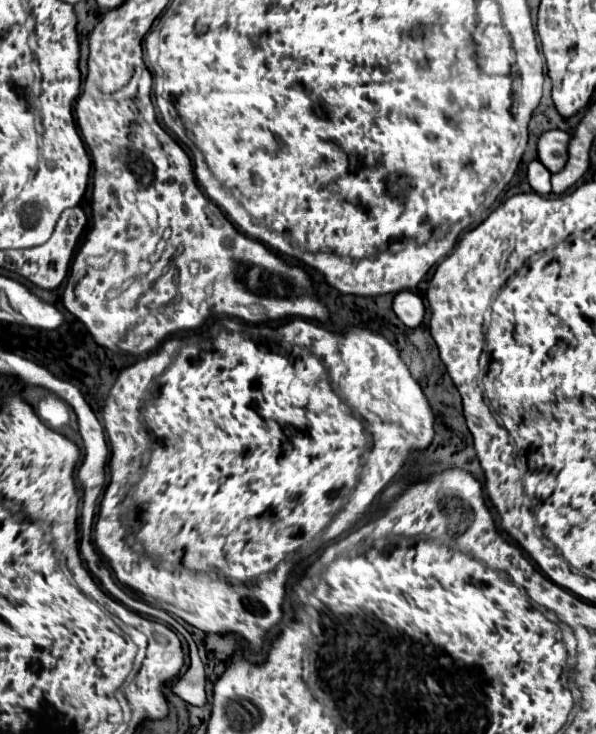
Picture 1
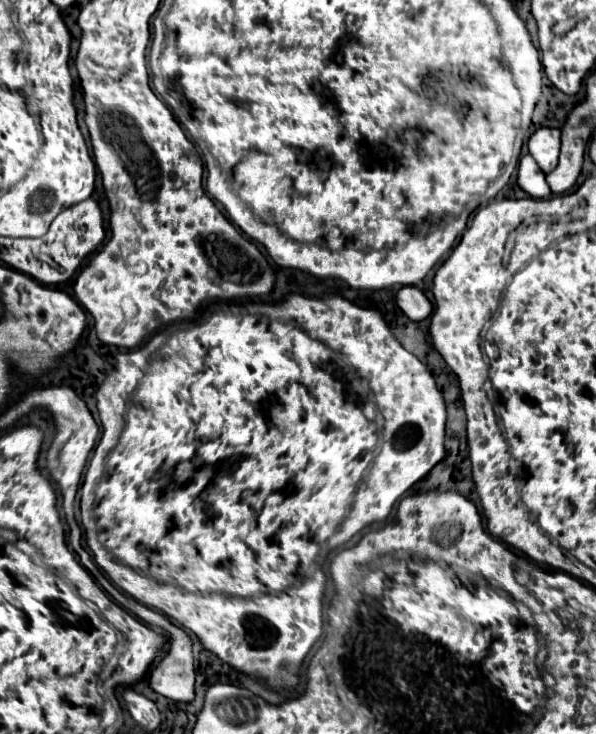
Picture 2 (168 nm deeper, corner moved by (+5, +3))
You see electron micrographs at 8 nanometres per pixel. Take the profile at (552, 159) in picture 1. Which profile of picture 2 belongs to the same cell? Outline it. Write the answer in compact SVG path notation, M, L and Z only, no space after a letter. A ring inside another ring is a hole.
M539 128L529 138L529 154L535 158L539 168L549 174L559 160L559 148L561 148L561 132L557 128Z

